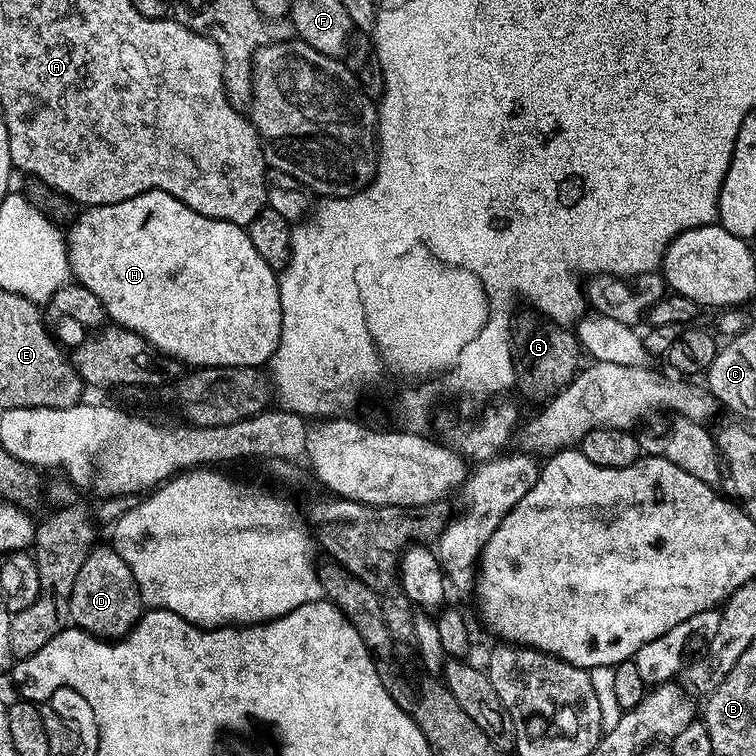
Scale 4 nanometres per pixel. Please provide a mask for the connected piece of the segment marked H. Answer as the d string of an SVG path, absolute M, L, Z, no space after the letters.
M162 190L143 192L134 198L126 198L113 204L94 204L85 207L72 221L66 232L68 242L68 267L75 283L82 285L98 302L102 302L105 317L113 325L128 328L142 338L146 338L159 352L165 352L179 360L181 365L196 368L260 368L271 361L276 347L280 345L280 335L284 329L284 311L280 301L280 282L277 269L271 268L254 250L254 242L250 242L247 231L234 222L226 222L218 218L210 218L206 214L198 214L198 210L190 210L178 198L166 194Z

